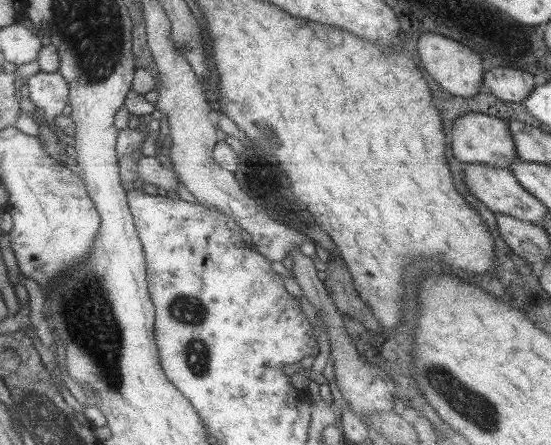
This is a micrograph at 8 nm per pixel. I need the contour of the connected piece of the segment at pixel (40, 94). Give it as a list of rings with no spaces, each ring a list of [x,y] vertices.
[[[39,70],[26,80],[28,98],[35,107],[43,111],[46,123],[52,125],[54,117],[60,115],[68,103],[68,83],[58,71],[45,73]]]

